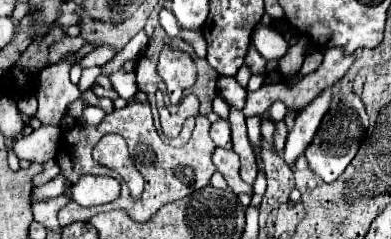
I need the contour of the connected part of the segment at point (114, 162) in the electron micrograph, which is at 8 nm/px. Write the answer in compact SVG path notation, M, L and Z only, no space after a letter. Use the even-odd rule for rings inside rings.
M105 135L95 151L93 151L93 159L113 171L117 171L123 181L129 187L131 197L136 200L141 197L144 191L144 179L139 171L135 169L129 151L127 151L127 143L123 141L123 137L119 135Z

